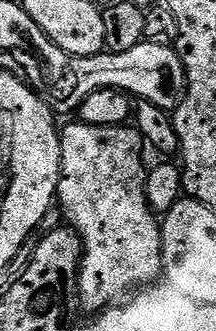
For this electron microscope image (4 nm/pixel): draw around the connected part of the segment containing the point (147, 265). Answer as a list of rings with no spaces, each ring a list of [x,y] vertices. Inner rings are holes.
[[[72,121],[67,128],[62,128],[59,144],[61,173],[57,203],[64,220],[76,231],[83,243],[77,299],[83,302],[85,310],[91,311],[87,313],[98,313],[112,306],[124,293],[154,284],[163,273],[163,232],[160,220],[146,197],[148,172],[145,166],[143,167],[142,157],[139,156],[145,151],[145,140],[131,125],[98,127]]]

